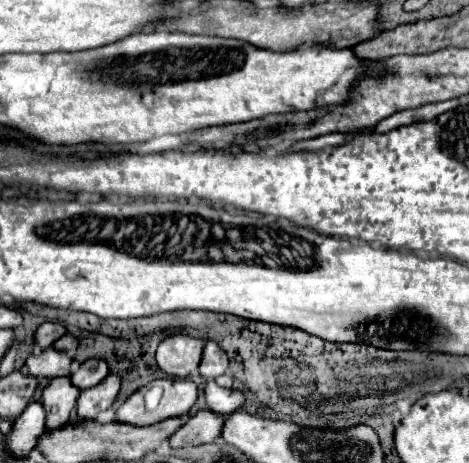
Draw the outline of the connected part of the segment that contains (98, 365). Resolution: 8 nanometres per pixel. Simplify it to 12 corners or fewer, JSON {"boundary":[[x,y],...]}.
{"boundary":[[92,358],[80,364],[72,382],[80,390],[110,374],[108,362]]}

